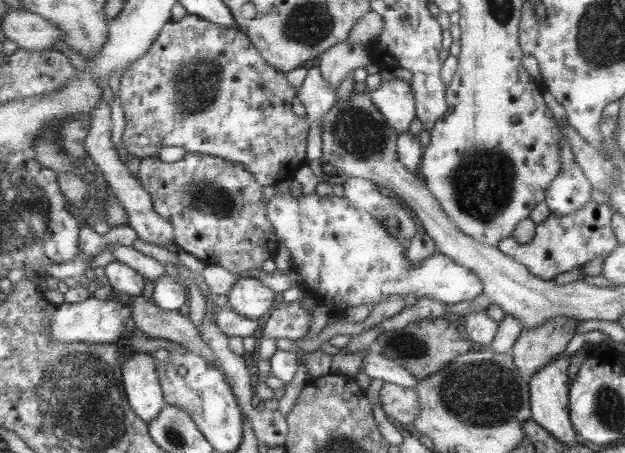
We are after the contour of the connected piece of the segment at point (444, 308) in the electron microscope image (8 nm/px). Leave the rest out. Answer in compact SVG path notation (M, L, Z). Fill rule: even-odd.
M422 297L413 307L407 305L399 315L386 319L377 326L385 331L395 331L422 319L447 317L450 313L449 306L432 297Z

